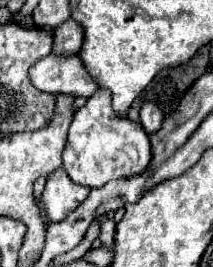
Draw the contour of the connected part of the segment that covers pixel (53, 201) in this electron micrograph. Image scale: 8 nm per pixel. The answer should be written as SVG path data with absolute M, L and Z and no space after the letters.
M64 169L54 171L46 179L46 189L42 193L42 203L48 209L50 221L62 221L70 211L74 211L90 193L90 187L76 185Z

